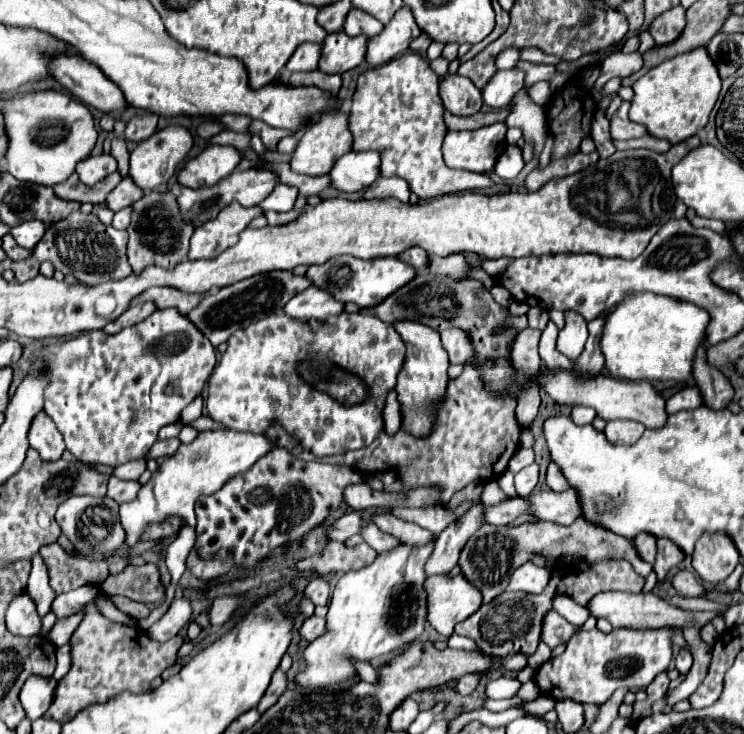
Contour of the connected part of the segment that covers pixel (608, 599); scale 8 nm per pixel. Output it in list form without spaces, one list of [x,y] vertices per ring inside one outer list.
[[[604,591],[600,595],[594,595],[586,609],[590,611],[592,617],[600,619],[608,619],[612,623],[614,629],[618,627],[632,627],[632,629],[658,629],[658,627],[676,627],[676,629],[682,629],[686,623],[690,621],[696,621],[700,625],[706,625],[716,613],[700,613],[700,611],[684,611],[684,609],[678,609],[678,607],[672,607],[668,605],[662,597],[654,595],[654,593],[622,593],[622,591]]]

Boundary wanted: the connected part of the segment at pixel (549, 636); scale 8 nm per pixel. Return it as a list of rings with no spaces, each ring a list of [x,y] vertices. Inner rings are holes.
[[[548,611],[548,615],[544,615],[544,627],[542,627],[542,641],[554,649],[558,643],[568,641],[574,633],[578,631],[578,627],[570,625],[564,617],[560,617],[556,611]]]

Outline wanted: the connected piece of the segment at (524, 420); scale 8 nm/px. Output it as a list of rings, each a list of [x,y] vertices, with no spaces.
[[[530,387],[530,391],[526,391],[526,393],[522,393],[520,395],[520,403],[518,403],[518,407],[516,407],[516,417],[518,417],[518,421],[526,427],[526,425],[530,425],[532,421],[534,421],[534,417],[536,417],[536,413],[538,413],[538,407],[540,407],[540,391],[538,391],[538,387]]]

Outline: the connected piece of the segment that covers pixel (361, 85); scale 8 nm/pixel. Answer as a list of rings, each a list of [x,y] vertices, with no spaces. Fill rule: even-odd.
[[[404,53],[386,65],[372,67],[358,77],[358,89],[352,99],[350,107],[350,131],[354,135],[354,151],[378,151],[382,157],[380,175],[382,177],[402,177],[408,181],[410,191],[416,193],[420,199],[434,199],[450,193],[464,193],[492,185],[492,181],[484,173],[474,171],[456,171],[444,165],[442,161],[442,141],[448,133],[444,123],[444,105],[438,97],[438,81],[440,77],[430,69],[426,57],[420,53]]]

